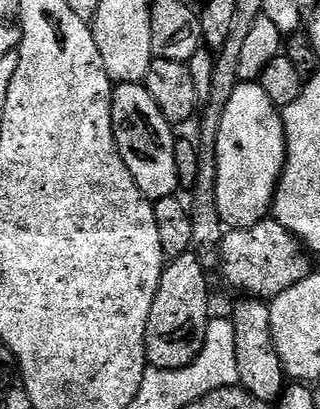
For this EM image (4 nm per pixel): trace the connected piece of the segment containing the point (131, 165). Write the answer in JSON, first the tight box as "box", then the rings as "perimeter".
{"box":[112,84,177,201],"perimeter":[[[116,84],[112,89],[112,129],[116,139],[116,151],[119,152],[122,162],[126,162],[126,170],[134,178],[138,190],[150,201],[161,200],[173,195],[177,191],[176,167],[174,166],[174,143],[173,125],[168,123],[167,118],[158,110],[154,98],[150,98],[147,88],[143,84]]]}

